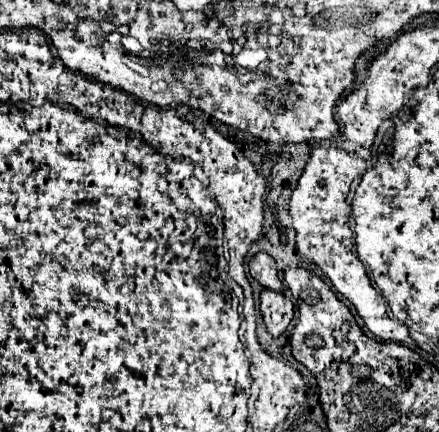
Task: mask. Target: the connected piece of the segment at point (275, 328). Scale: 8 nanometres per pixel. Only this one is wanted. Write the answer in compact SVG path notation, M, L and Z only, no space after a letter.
M262 290L260 312L262 312L262 318L264 318L266 330L274 338L280 338L284 334L284 330L288 328L292 316L294 316L294 306L282 292Z

